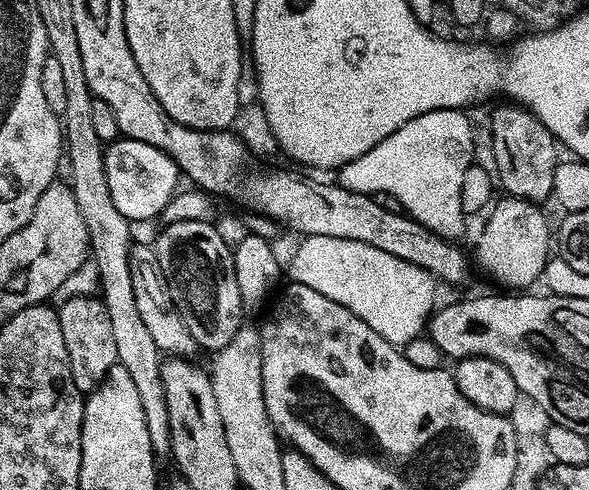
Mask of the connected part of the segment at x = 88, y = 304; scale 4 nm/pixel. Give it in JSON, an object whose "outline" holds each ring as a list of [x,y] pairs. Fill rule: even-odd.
{"outline":[[[96,294],[73,297],[71,301],[60,304],[56,313],[59,317],[59,329],[63,329],[63,345],[67,345],[71,377],[81,392],[94,391],[103,377],[107,377],[110,369],[118,366],[111,317],[107,317],[104,302]]]}

